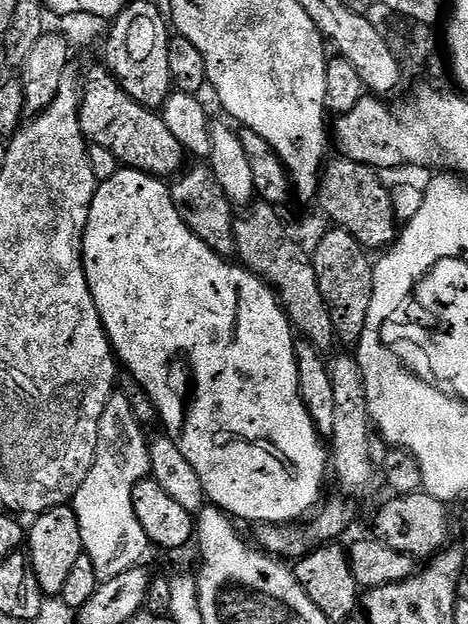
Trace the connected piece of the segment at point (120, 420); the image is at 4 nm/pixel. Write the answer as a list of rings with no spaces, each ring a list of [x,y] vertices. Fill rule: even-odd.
[[[120,392],[112,393],[105,404],[105,412],[99,421],[99,439],[97,452],[91,471],[79,486],[73,499],[73,517],[77,524],[81,524],[81,540],[86,558],[93,560],[93,568],[97,568],[100,582],[108,582],[125,572],[136,569],[143,558],[143,553],[149,550],[149,543],[145,536],[145,528],[141,528],[141,520],[137,520],[137,512],[133,504],[133,490],[139,482],[144,481],[151,473],[151,447],[149,438],[143,435],[139,422],[135,419],[135,410],[131,402]]]

